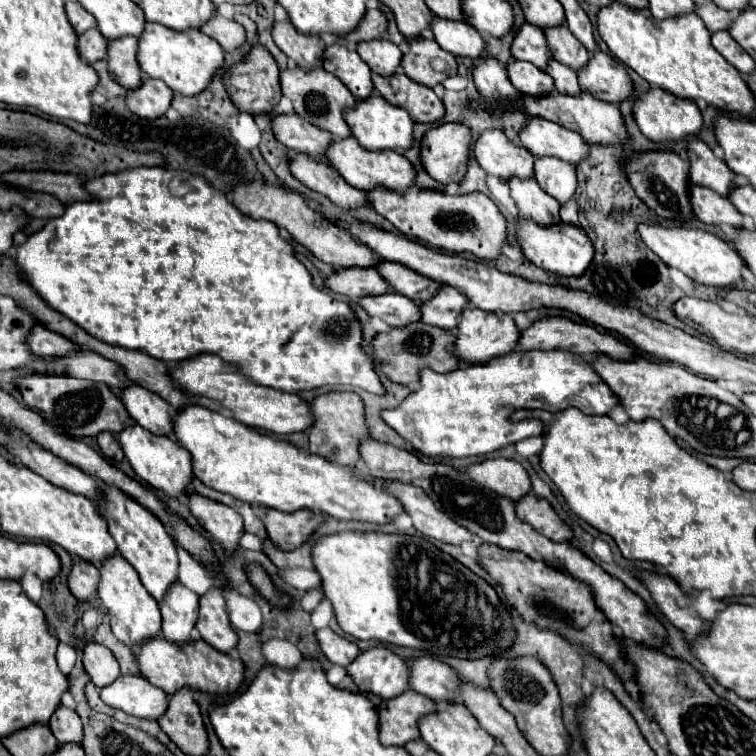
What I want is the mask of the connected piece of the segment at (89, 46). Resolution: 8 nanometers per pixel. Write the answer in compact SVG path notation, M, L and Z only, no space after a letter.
M90 28L78 36L76 48L84 62L94 64L96 60L104 58L104 44L108 44L108 40L104 40L96 28Z

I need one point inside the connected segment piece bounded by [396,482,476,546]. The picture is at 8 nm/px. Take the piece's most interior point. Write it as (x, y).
(434, 523)

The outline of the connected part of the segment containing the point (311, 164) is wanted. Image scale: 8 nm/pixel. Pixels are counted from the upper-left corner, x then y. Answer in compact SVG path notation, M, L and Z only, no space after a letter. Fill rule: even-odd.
M302 152L290 154L288 162L290 162L290 172L296 180L300 180L310 190L324 194L336 206L342 206L342 208L368 206L366 192L352 188L332 166L318 162L316 158Z

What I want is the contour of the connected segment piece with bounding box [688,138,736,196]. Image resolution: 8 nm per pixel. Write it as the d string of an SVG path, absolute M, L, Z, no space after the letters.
M688 138L688 158L690 158L690 182L708 186L714 192L726 196L734 186L736 174L728 170L724 160L716 158L706 142L700 138Z

